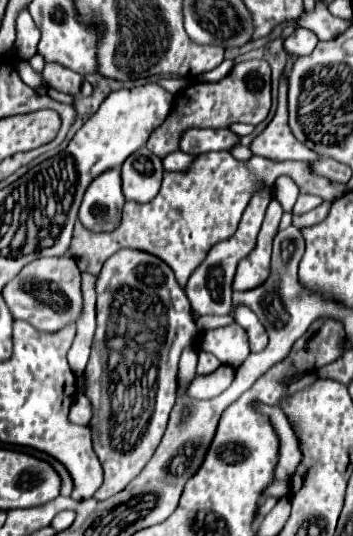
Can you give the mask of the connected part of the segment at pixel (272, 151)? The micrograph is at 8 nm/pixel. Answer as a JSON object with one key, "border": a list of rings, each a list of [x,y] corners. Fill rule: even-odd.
{"border":[[[282,77],[278,87],[278,109],[274,119],[268,123],[268,127],[254,137],[250,143],[252,155],[266,157],[270,161],[306,161],[310,157],[310,163],[322,159],[318,153],[310,151],[304,143],[298,143],[288,127],[288,83]]]}

